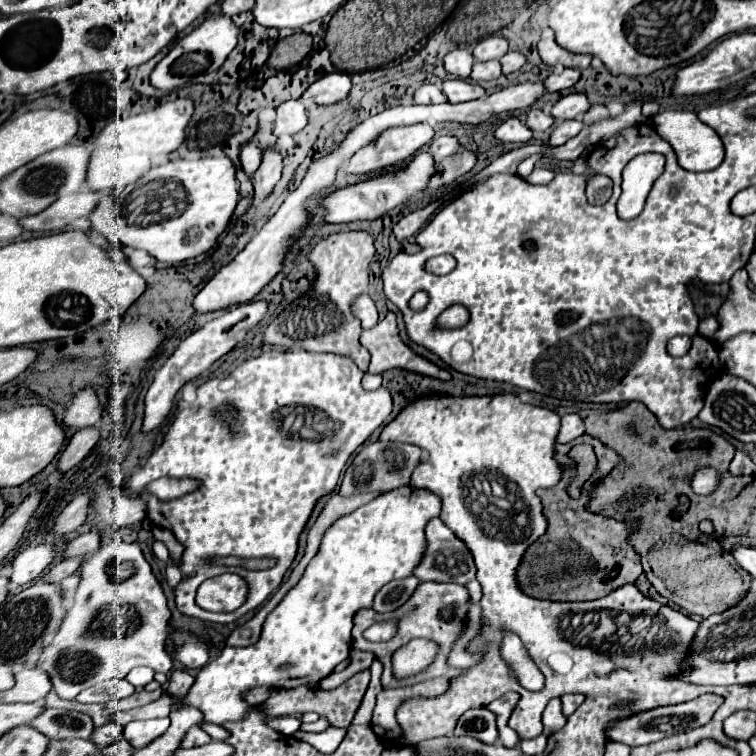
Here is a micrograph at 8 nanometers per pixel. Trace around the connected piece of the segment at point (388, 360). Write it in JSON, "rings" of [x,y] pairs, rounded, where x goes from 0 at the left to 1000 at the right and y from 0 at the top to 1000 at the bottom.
{"rings":[[[512,413],[512,418],[496,434],[483,437],[478,442],[478,455],[491,466],[488,492],[493,495],[507,495],[512,489],[528,487],[578,503],[597,503],[597,495],[591,489],[583,489],[562,474],[552,471],[528,447],[524,417],[520,413]]]}

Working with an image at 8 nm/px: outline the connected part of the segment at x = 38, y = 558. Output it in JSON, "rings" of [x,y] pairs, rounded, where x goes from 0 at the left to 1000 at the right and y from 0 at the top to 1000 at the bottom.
{"rings":[[[70,717],[44,720],[44,722],[33,725],[17,741],[15,772],[30,775],[30,772],[38,772],[41,767],[49,767],[73,743],[73,733],[75,733],[75,728],[73,728]]]}

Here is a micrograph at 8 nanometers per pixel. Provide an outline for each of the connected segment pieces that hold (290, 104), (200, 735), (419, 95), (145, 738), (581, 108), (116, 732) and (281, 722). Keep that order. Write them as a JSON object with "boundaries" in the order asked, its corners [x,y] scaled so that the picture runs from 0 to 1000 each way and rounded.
{"boundaries":[[[[380,132],[366,143],[364,180],[390,180],[406,167],[406,146],[398,132]]],[[[263,960],[253,963],[253,968],[247,968],[247,974],[242,976],[242,984],[239,989],[258,989],[258,987],[269,987],[269,984],[276,984],[279,981],[279,974],[274,968],[269,968]]],[[[562,111],[549,122],[549,135],[557,135],[557,138],[581,138],[589,132],[591,127],[583,122],[578,111]]],[[[224,950],[184,952],[165,960],[165,976],[176,989],[189,989],[224,963]]],[[[758,122],[758,124],[750,124],[750,127],[742,127],[729,151],[734,153],[734,159],[753,159],[753,156],[763,156],[769,151],[774,151],[776,146],[782,143],[779,132],[774,124],[766,124],[766,122]]],[[[142,955],[142,958],[136,958],[136,960],[131,960],[131,963],[123,966],[120,979],[123,979],[131,989],[139,989],[142,984],[149,984],[155,976],[160,976],[160,971],[163,971],[163,963],[160,963],[157,958]]],[[[376,947],[366,950],[354,950],[353,958],[365,968],[368,967],[377,974],[386,974],[396,966],[398,954],[389,947]]]]}

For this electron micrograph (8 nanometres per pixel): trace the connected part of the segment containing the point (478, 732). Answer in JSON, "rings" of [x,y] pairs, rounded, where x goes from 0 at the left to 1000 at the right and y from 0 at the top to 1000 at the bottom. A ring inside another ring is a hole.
{"rings":[[[631,937],[631,939],[618,939],[602,963],[602,974],[620,971],[626,976],[634,976],[642,984],[655,984],[657,981],[657,950],[647,937]]]}

